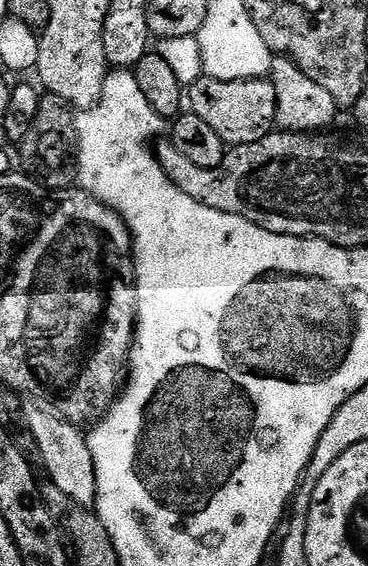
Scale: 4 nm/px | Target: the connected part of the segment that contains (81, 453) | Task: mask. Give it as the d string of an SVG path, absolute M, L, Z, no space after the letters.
M45 405L26 406L25 416L27 425L31 425L31 434L35 436L35 445L39 445L40 466L45 467L46 473L49 474L46 475L48 482L54 483L62 493L67 493L71 501L92 508L97 502L97 482L95 461L91 457L86 432L78 424L62 419L56 410Z

